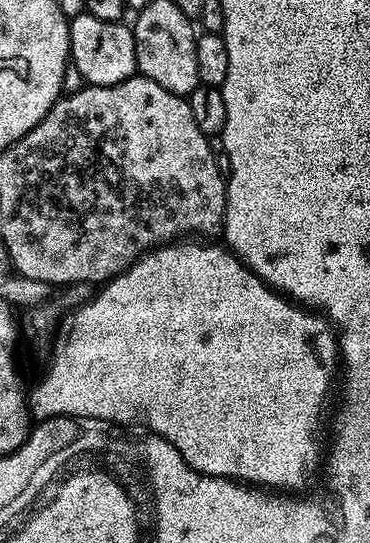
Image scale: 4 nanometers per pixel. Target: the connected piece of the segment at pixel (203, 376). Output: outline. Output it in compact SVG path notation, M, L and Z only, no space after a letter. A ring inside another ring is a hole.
M175 241L164 247L156 247L152 251L147 251L142 258L137 259L130 268L124 273L120 273L115 279L109 280L95 294L94 298L89 299L87 303L79 307L77 311L69 316L68 324L70 323L70 332L66 336L59 338L52 348L52 354L49 356L50 368L46 371L46 376L39 381L33 388L28 391L28 406L30 414L35 420L41 421L43 419L57 419L59 417L69 417L72 419L99 419L105 423L112 423L115 425L127 425L126 423L143 423L147 432L159 435L162 439L166 439L172 446L180 453L180 457L184 457L184 461L192 469L196 469L202 475L215 475L221 479L232 479L241 481L247 485L261 485L266 489L290 489L286 487L294 487L302 479L302 474L306 471L306 466L314 459L314 430L318 427L318 414L322 411L322 402L326 399L326 390L330 387L330 378L334 375L334 363L339 362L340 352L338 350L338 341L335 332L332 330L331 324L327 322L321 314L315 313L310 309L303 309L299 304L286 298L279 292L266 286L262 278L250 268L242 264L242 260L234 254L233 251L227 249L225 246L219 247L205 247L205 242L202 241Z

